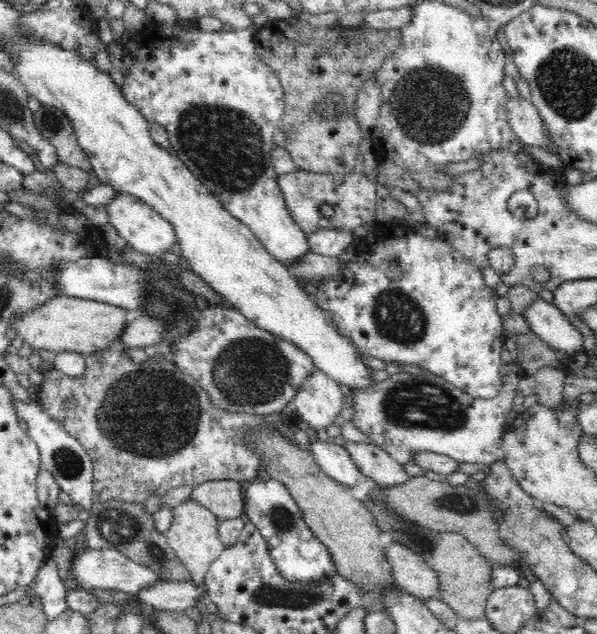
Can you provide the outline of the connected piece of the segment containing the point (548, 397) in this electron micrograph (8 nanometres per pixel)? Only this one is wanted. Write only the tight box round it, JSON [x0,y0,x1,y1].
[534,366,567,410]

